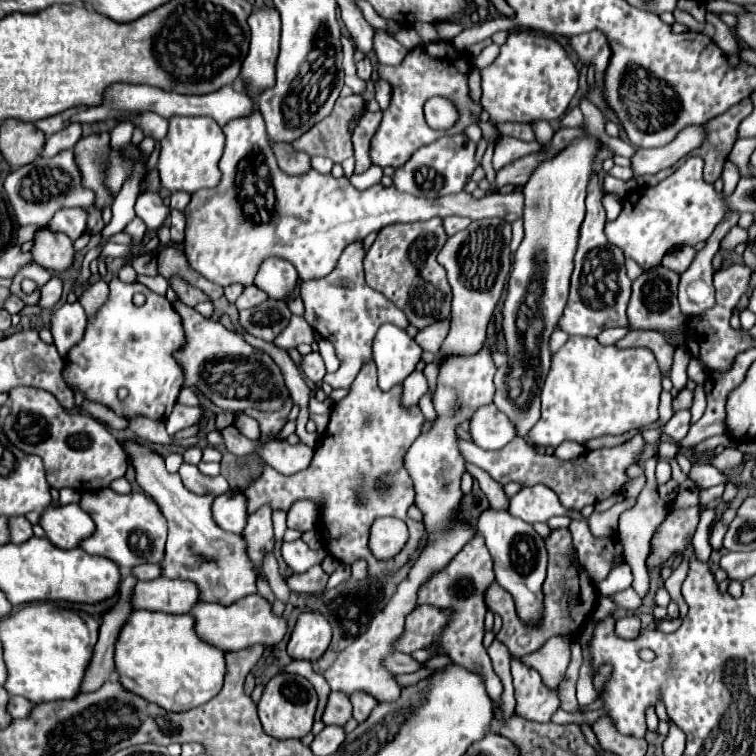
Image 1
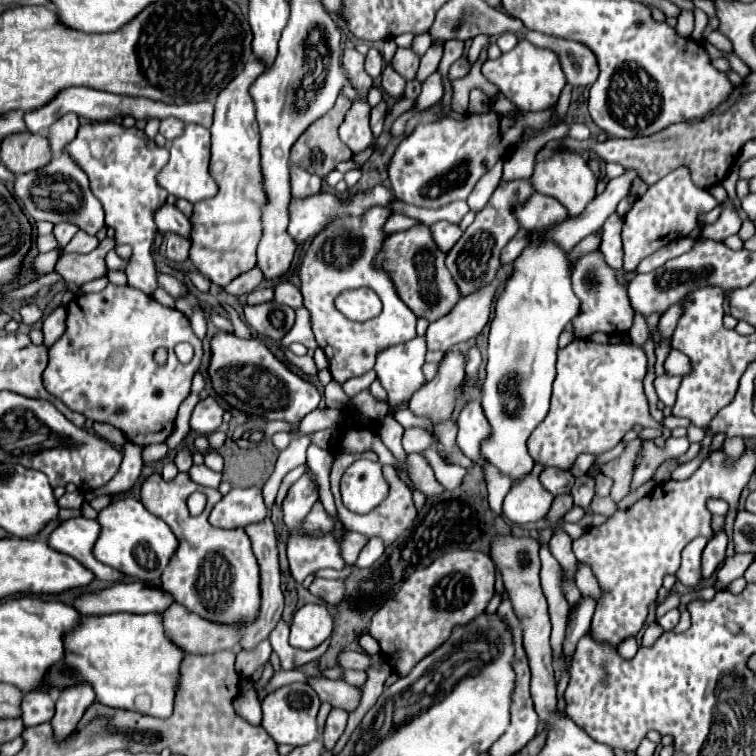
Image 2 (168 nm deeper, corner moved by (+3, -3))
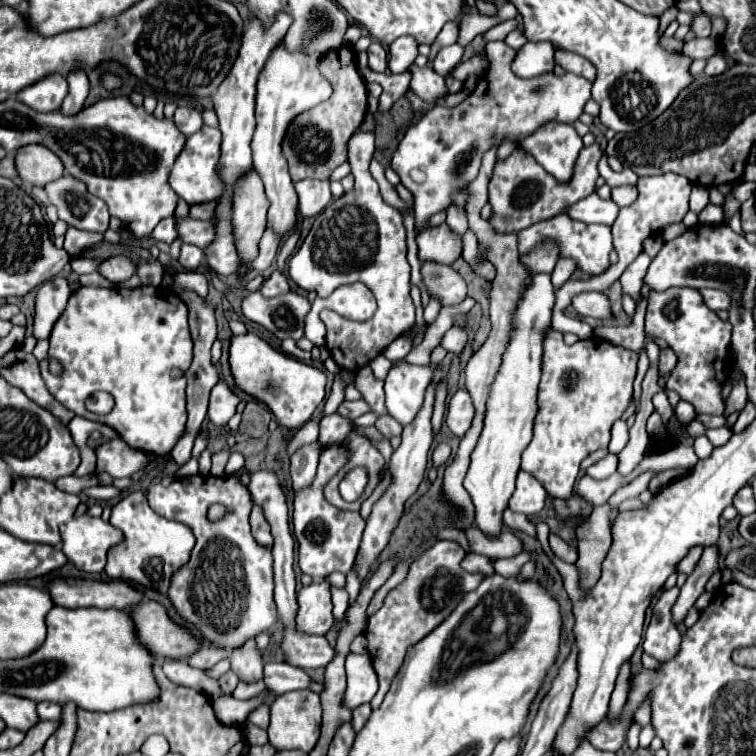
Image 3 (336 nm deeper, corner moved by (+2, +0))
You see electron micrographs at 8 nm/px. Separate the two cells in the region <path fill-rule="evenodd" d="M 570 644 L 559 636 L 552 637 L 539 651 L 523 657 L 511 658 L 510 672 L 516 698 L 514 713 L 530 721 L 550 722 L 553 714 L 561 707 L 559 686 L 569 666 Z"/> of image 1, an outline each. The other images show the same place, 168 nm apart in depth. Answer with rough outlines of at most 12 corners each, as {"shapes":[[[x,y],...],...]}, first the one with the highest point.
{"shapes":[[[552,637],[539,651],[518,657],[547,687],[559,688],[570,644]],[[515,657],[510,672],[514,713],[550,722],[561,707],[559,688]]]}

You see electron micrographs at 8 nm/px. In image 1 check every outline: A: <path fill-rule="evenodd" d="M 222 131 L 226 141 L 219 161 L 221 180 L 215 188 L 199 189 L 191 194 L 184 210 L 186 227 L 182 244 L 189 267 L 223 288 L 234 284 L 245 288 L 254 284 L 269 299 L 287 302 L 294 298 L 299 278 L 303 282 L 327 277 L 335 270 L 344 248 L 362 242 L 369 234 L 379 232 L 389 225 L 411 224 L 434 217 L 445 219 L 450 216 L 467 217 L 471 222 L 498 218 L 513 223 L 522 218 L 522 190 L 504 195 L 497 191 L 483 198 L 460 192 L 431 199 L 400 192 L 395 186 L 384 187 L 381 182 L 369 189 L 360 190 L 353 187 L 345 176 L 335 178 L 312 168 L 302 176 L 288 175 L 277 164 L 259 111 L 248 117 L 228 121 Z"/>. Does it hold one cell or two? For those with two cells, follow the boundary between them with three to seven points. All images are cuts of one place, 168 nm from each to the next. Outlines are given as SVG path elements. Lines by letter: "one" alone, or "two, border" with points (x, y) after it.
A: two, border (299, 277), (288, 260), (271, 256), (259, 266), (254, 277), (254, 283)

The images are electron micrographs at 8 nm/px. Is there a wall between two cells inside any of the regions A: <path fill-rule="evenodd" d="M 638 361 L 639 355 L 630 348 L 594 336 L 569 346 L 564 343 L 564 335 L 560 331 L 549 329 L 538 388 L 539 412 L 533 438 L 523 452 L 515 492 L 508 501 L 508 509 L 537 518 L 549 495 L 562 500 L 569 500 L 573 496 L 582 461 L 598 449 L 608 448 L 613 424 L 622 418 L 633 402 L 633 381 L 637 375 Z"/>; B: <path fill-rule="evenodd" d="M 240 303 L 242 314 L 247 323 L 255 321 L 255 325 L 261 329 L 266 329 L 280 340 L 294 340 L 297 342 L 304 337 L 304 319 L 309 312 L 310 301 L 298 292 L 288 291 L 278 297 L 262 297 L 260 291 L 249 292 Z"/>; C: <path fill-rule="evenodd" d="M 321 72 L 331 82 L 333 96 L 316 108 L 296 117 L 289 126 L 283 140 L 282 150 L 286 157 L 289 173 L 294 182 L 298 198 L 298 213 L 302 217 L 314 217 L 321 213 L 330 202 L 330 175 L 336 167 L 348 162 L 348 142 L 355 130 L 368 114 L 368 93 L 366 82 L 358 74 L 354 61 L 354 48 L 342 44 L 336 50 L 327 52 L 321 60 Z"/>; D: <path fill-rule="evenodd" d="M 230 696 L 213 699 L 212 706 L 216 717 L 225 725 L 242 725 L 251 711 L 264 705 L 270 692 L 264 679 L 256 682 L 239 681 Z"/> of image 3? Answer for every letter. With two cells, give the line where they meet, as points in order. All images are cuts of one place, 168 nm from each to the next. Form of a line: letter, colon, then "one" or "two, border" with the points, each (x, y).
A: two, border (520, 470), (530, 472), (544, 486), (548, 495)
B: one
C: two, border (329, 180), (307, 177), (294, 182)
D: two, border (265, 689), (246, 699), (239, 699), (230, 695)

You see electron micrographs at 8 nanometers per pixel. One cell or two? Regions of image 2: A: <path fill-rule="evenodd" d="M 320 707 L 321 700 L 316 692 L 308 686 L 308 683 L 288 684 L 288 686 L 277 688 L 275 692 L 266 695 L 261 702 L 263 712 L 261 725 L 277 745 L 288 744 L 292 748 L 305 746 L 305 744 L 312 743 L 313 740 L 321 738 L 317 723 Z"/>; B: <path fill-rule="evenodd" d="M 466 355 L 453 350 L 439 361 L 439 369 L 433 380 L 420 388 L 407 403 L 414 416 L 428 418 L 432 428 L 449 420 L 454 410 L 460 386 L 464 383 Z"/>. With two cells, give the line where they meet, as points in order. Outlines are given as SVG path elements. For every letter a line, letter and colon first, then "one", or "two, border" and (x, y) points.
A: one
B: one

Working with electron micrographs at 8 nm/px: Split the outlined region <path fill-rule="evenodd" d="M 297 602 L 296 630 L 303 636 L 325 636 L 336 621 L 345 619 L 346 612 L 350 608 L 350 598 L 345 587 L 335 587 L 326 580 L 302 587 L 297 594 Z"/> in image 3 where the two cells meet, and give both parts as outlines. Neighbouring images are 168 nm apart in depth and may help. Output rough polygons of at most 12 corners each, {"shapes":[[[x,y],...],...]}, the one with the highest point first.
{"shapes":[[[326,580],[297,594],[296,630],[325,636],[335,624]],[[330,585],[335,621],[345,619],[350,608],[345,587]]]}

